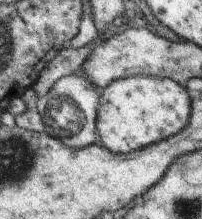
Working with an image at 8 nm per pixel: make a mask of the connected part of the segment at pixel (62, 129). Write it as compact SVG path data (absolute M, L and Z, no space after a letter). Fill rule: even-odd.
M79 71L57 80L47 94L38 98L37 108L45 128L53 138L59 139L69 148L85 148L95 143L97 133L97 111L101 93Z

